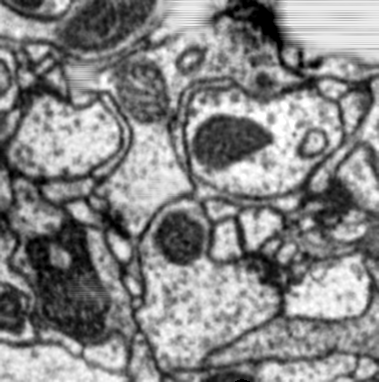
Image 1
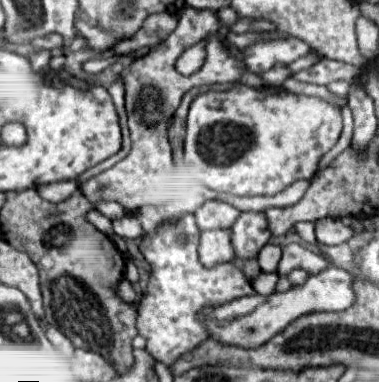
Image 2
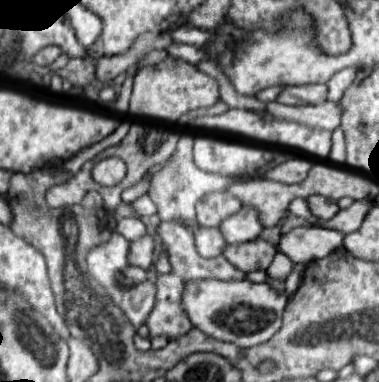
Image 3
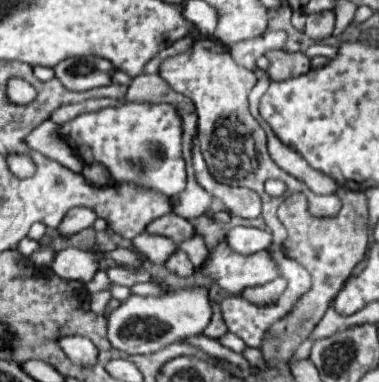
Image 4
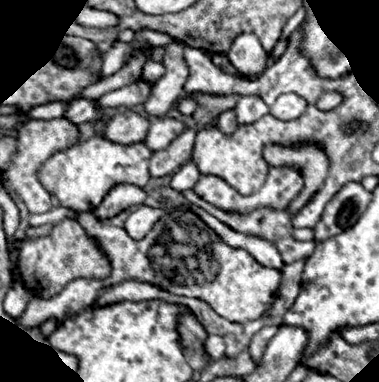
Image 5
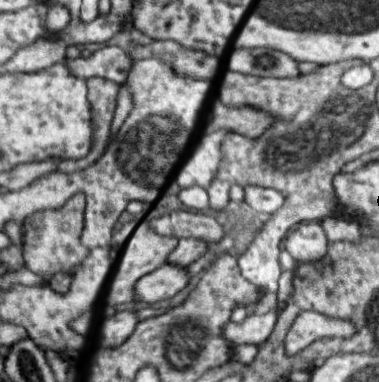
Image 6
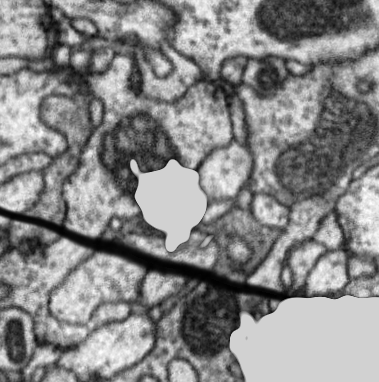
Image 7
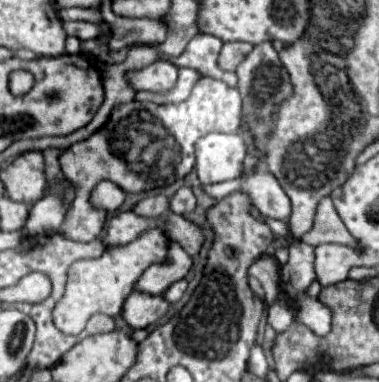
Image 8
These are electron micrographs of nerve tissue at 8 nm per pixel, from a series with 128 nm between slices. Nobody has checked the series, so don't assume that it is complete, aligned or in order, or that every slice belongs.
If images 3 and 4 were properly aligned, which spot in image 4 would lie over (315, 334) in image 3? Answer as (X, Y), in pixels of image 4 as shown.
(67, 346)

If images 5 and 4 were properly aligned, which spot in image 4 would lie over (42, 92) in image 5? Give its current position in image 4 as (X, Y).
(227, 364)

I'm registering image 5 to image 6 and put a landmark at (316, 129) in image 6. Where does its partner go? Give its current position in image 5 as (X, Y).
(328, 138)

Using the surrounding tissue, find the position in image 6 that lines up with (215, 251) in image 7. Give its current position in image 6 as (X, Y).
(210, 230)

